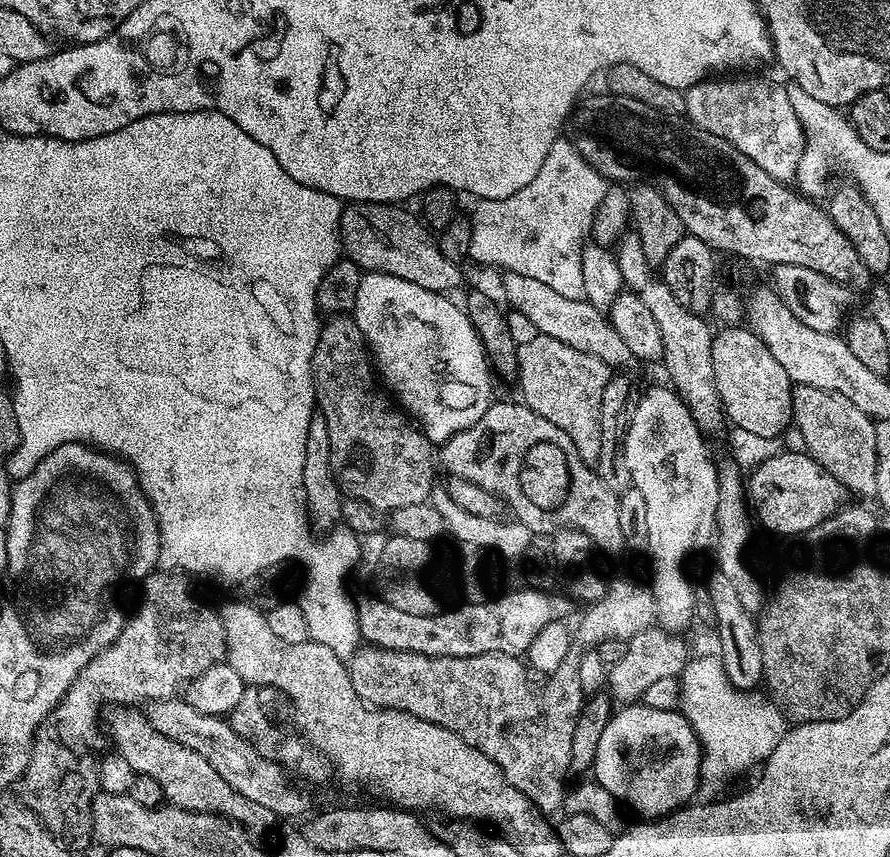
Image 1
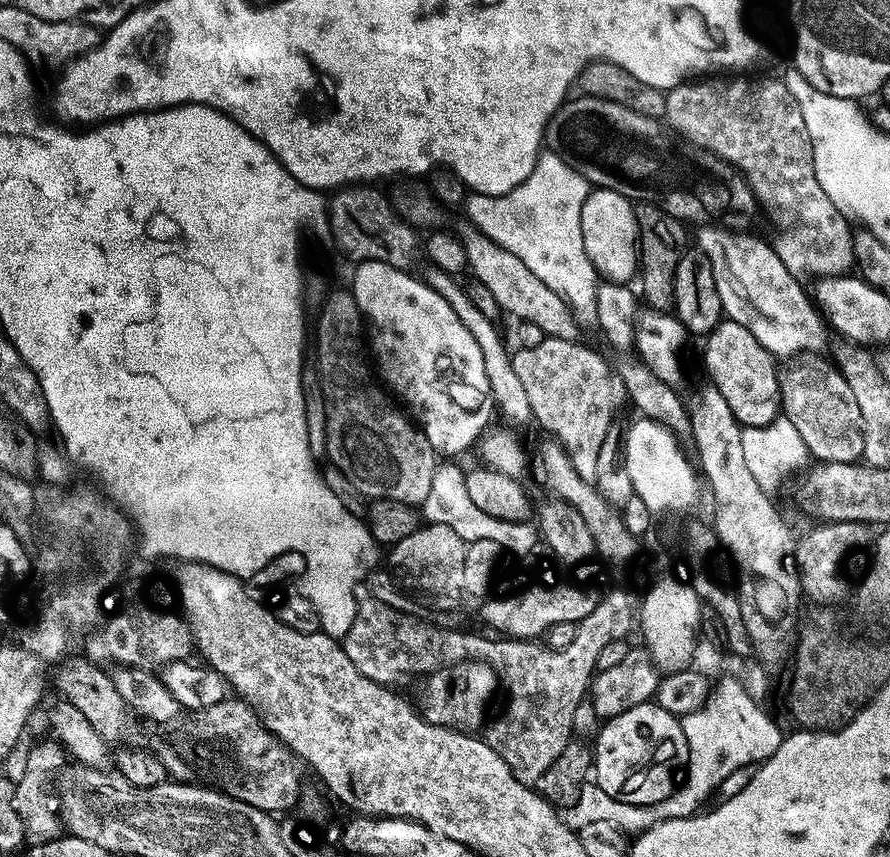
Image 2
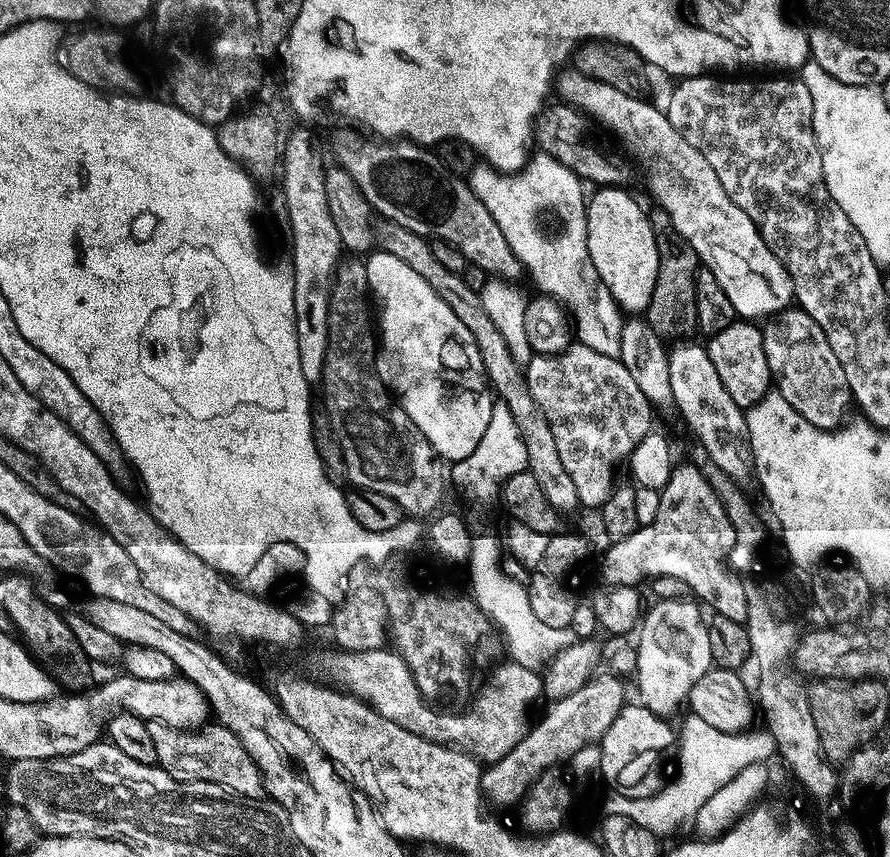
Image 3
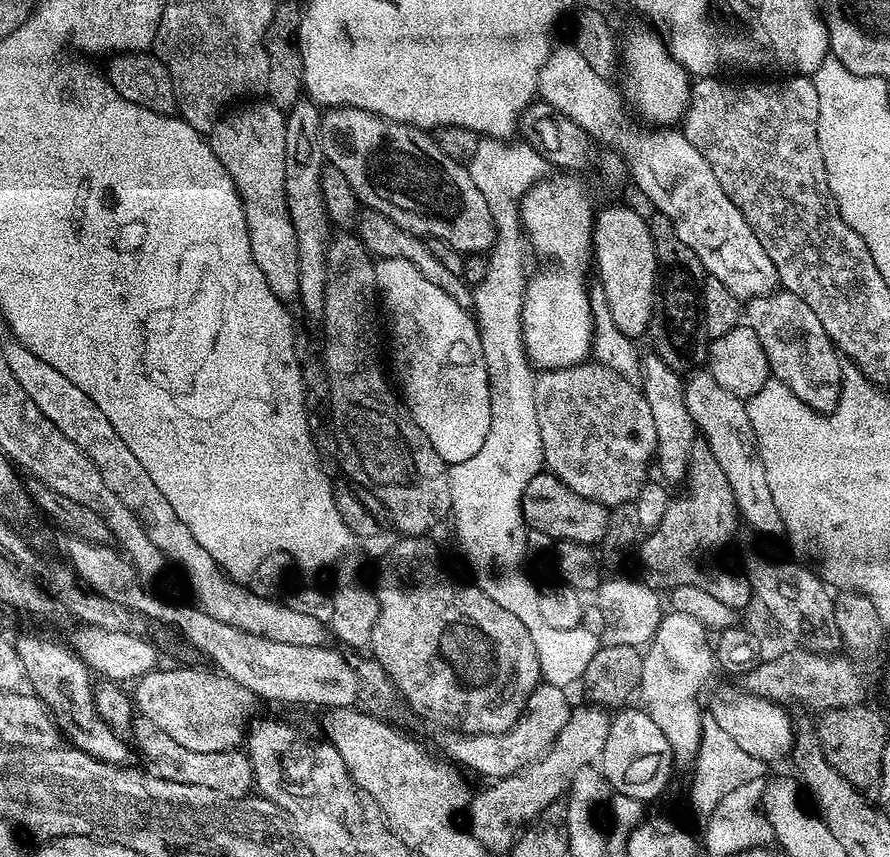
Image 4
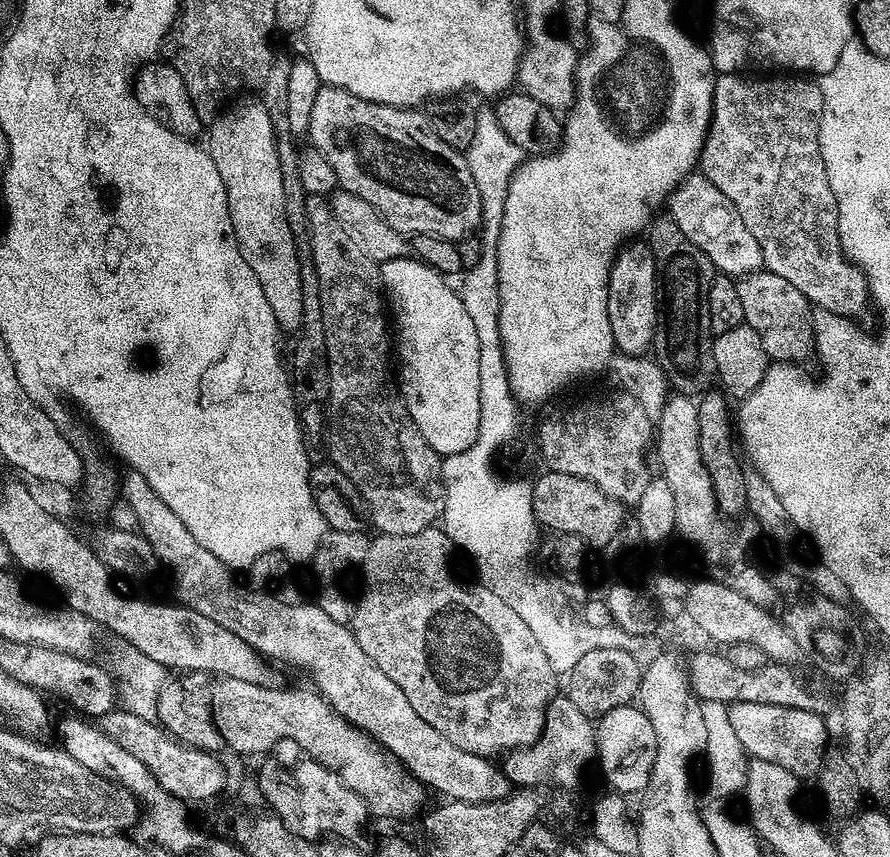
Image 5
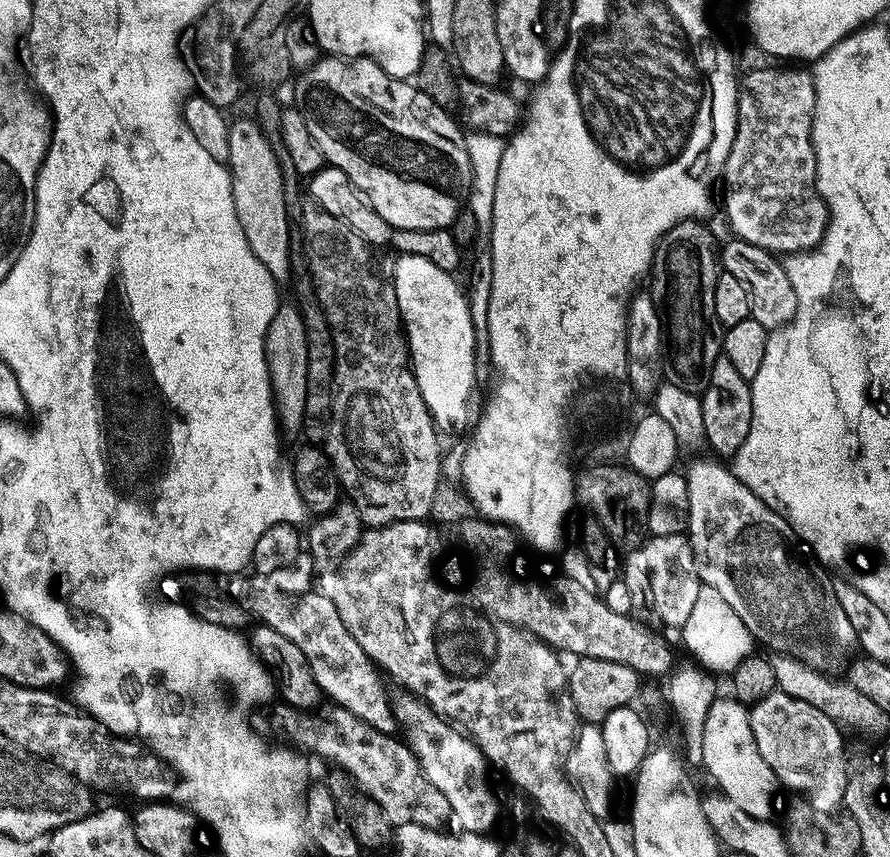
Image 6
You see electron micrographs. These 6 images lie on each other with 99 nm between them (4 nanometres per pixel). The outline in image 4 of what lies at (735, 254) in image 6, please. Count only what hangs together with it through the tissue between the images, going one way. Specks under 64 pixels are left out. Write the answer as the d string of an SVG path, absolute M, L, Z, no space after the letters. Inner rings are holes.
M777 290L769 296L753 296L746 304L747 327L758 334L766 350L771 375L787 385L803 404L825 414L840 400L842 356L826 334L818 314L798 294Z

